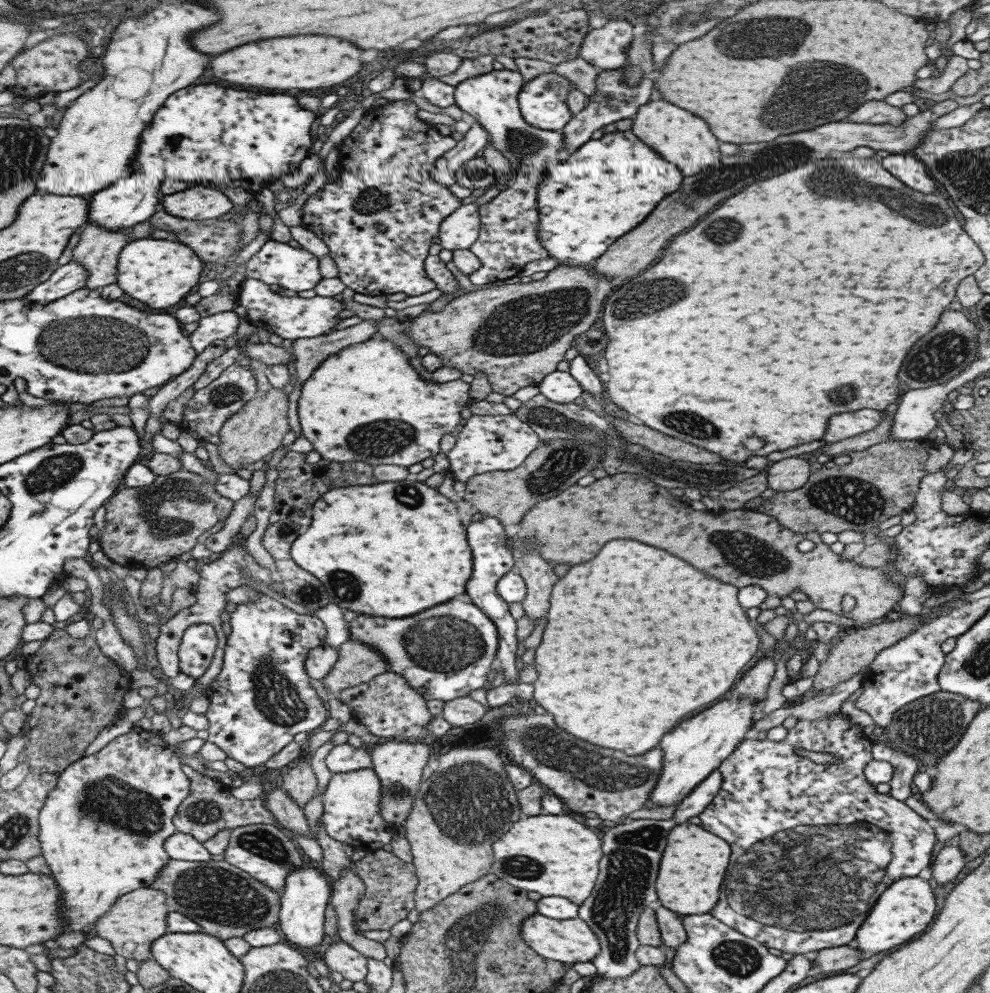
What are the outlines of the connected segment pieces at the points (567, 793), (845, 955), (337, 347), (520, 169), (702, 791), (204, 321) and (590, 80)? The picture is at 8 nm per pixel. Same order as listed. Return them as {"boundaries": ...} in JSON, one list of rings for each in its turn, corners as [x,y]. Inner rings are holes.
{"boundaries":[[[[527,710],[524,714],[505,715],[501,730],[499,746],[507,750],[506,761],[528,770],[534,782],[579,816],[593,812],[601,820],[618,821],[623,815],[643,809],[661,771],[663,751],[658,747],[639,756],[626,756],[619,750],[591,746],[559,730],[551,714],[536,715]]],[[[851,944],[821,949],[815,952],[812,966],[819,967],[818,977],[837,974],[861,961],[862,953]]],[[[362,320],[355,326],[327,335],[293,341],[290,348],[295,358],[294,369],[300,386],[330,355],[335,355],[351,345],[357,345],[358,342],[367,341],[375,335],[377,322],[379,321]]],[[[491,69],[480,75],[463,79],[454,86],[454,104],[467,119],[473,118],[487,133],[489,143],[510,162],[511,180],[506,180],[504,193],[479,205],[480,227],[477,238],[468,248],[480,262],[479,268],[468,276],[471,284],[487,284],[495,280],[509,281],[532,260],[549,257],[537,240],[537,184],[547,167],[567,155],[563,151],[561,131],[541,130],[526,124],[518,109],[517,94],[524,82],[518,71]]],[[[718,769],[712,770],[683,800],[675,807],[673,820],[669,820],[673,826],[682,824],[691,817],[697,817],[711,803],[719,790],[721,775]]],[[[233,310],[215,312],[200,318],[197,327],[187,337],[188,342],[196,354],[200,354],[215,340],[224,340],[235,333],[240,322]]],[[[580,56],[565,62],[556,63],[553,72],[575,84],[576,89],[586,97],[591,96],[595,91],[594,80],[598,71]]]]}

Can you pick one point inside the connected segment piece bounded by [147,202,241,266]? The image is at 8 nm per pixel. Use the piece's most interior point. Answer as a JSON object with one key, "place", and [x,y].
{"place":[213,240]}

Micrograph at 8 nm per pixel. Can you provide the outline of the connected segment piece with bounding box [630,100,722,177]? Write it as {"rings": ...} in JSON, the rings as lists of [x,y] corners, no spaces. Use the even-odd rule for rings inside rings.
{"rings":[[[663,100],[639,106],[635,120],[632,118],[630,131],[653,152],[659,152],[663,160],[675,164],[677,170],[685,177],[702,174],[707,166],[718,164],[722,157],[717,140],[713,138],[713,134],[709,134],[709,128],[701,118]]]}

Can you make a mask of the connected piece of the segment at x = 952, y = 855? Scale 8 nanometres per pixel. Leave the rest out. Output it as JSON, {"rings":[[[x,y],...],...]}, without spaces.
{"rings":[[[951,844],[944,845],[933,860],[931,884],[933,886],[943,886],[946,882],[955,878],[964,866],[965,855],[959,847],[951,846]]]}

